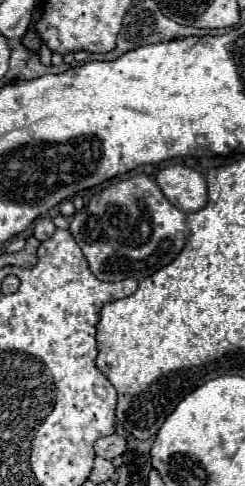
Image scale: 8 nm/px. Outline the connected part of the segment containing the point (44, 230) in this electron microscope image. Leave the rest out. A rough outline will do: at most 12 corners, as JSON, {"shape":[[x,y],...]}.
{"shape":[[50,218],[36,222],[34,236],[38,240],[48,240],[56,226]]}

